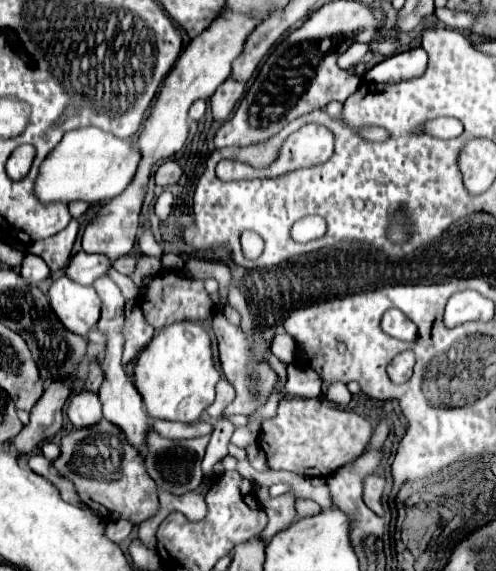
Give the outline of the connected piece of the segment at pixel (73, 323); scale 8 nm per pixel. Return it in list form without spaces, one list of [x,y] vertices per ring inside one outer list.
[[[65,275],[53,281],[49,289],[49,303],[63,327],[75,335],[85,337],[99,321],[101,299],[95,295],[95,289],[71,283]]]

